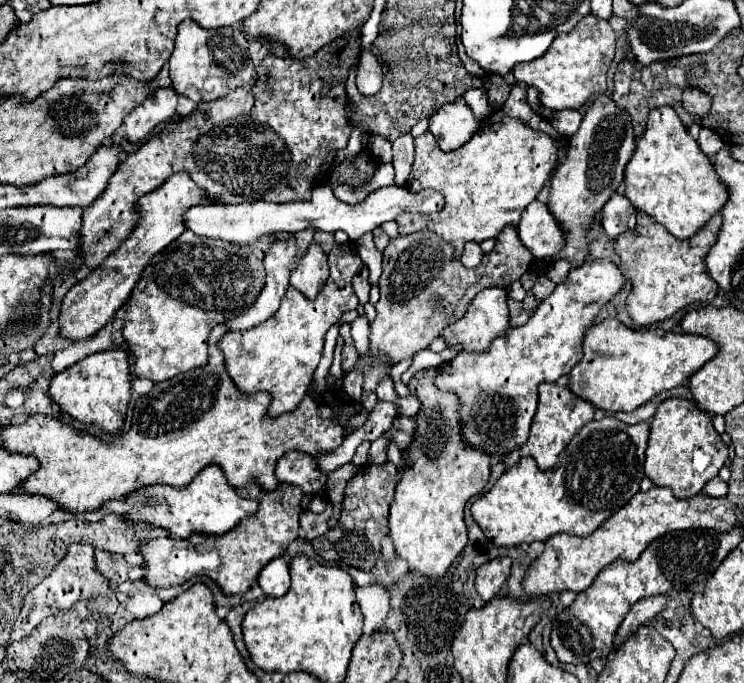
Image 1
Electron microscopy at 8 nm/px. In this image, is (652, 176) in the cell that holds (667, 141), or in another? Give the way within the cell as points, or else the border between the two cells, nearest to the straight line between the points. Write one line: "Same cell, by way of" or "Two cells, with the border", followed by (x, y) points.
Same cell, by way of (659, 159)

